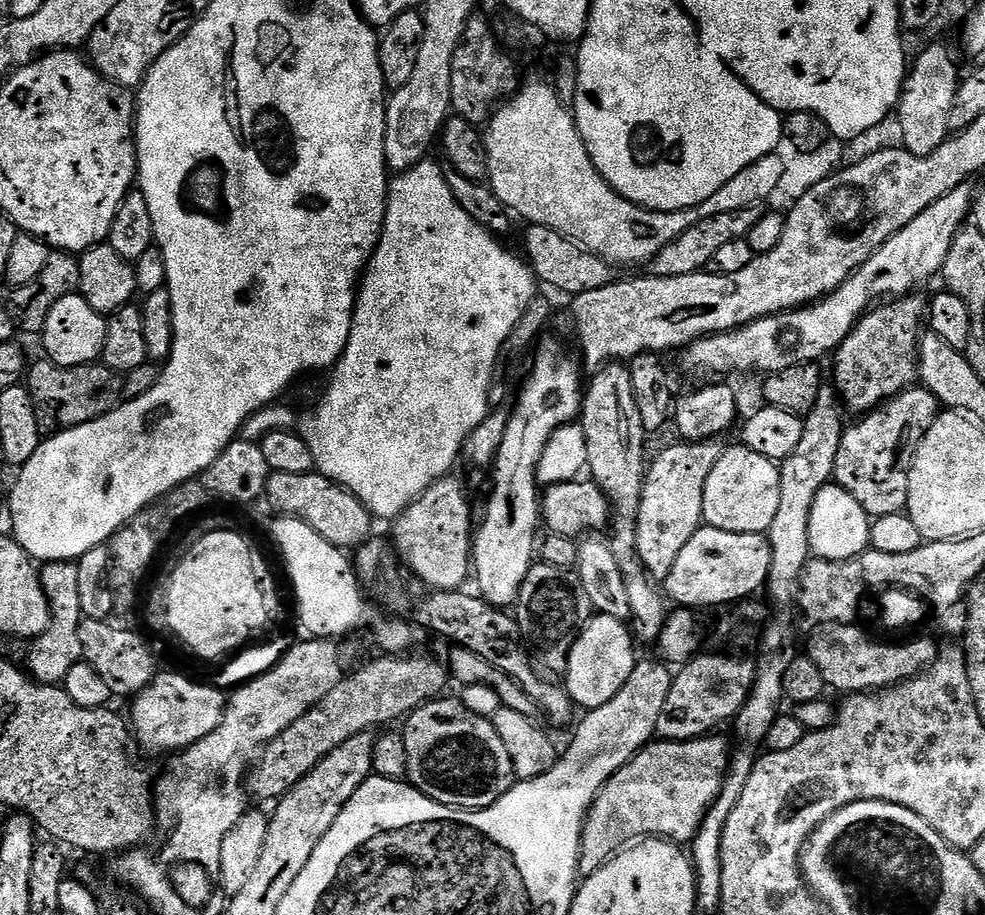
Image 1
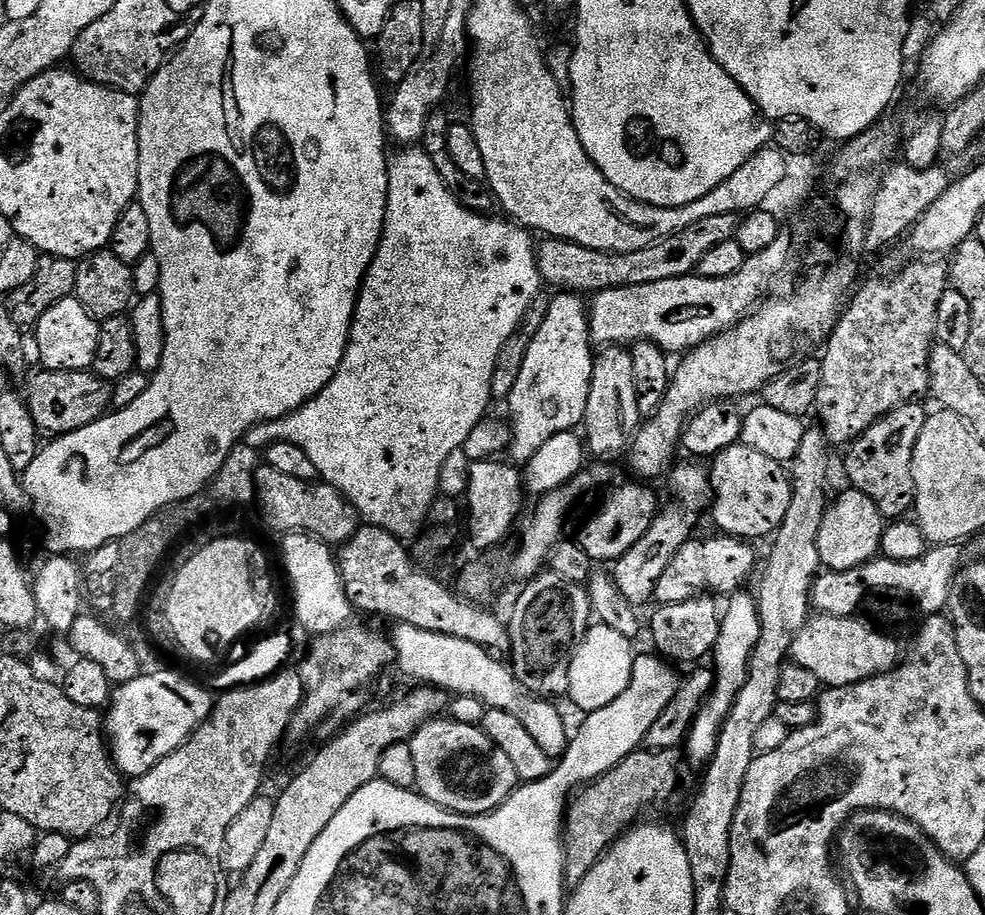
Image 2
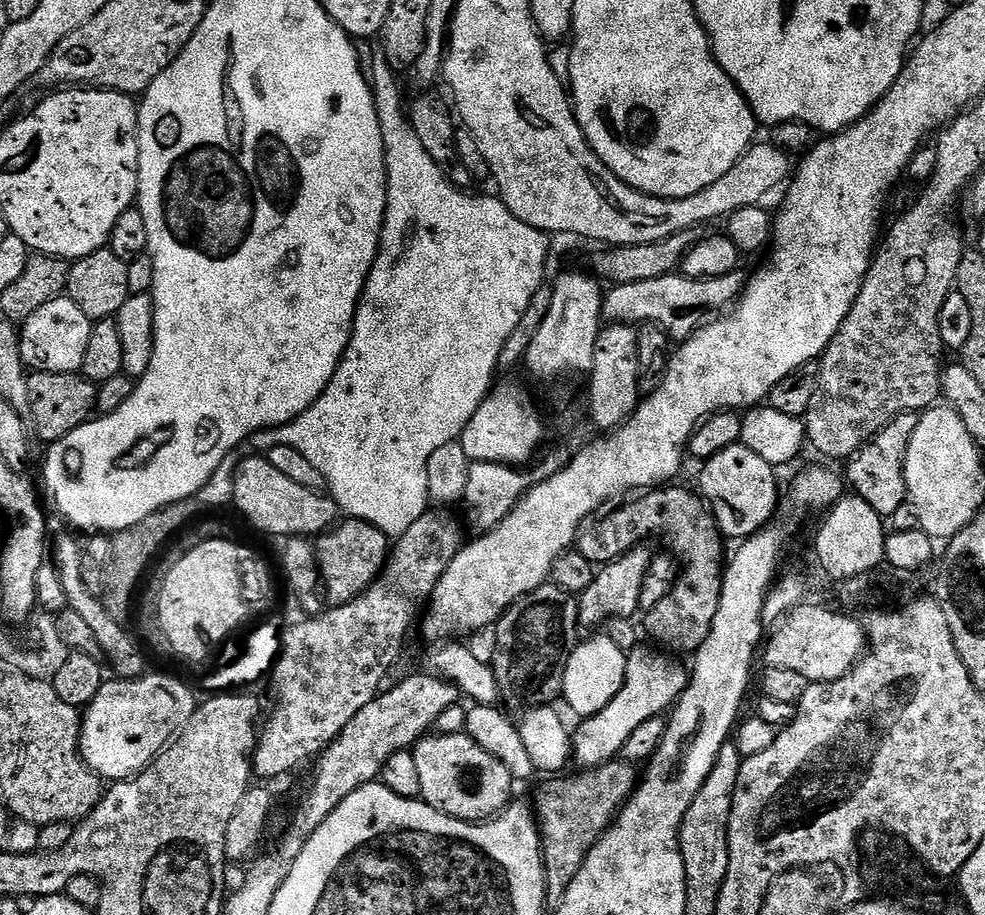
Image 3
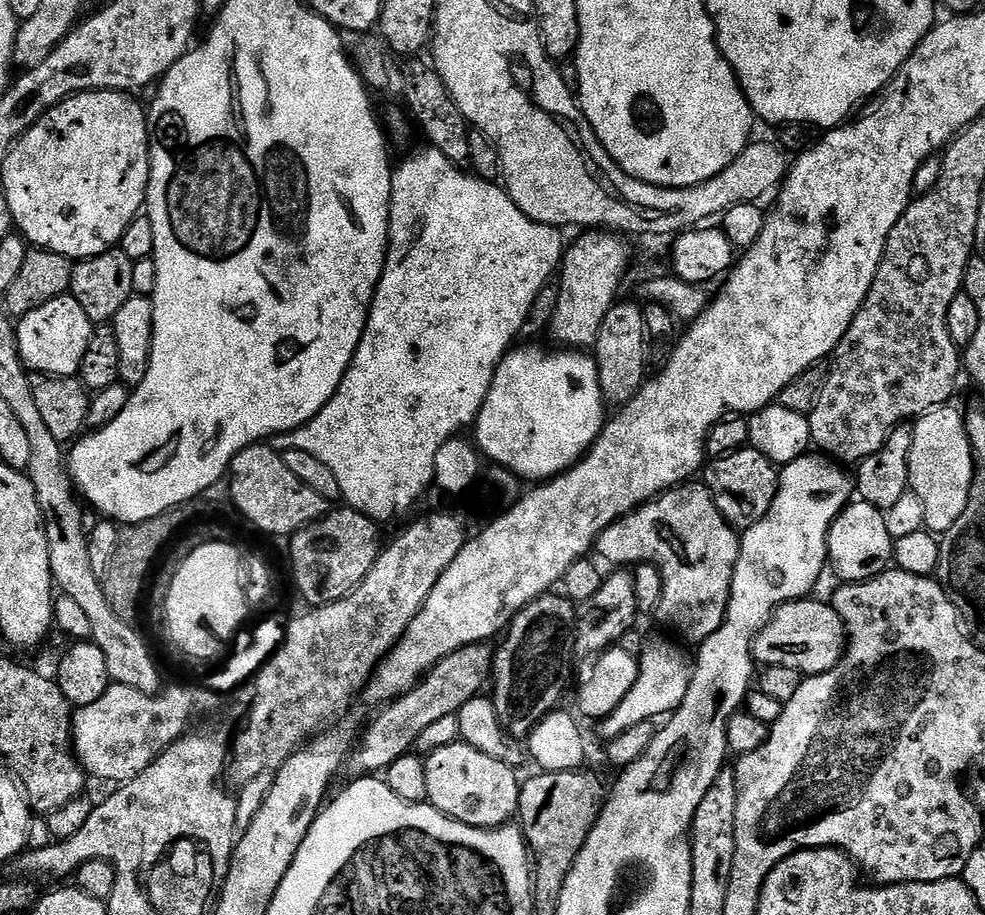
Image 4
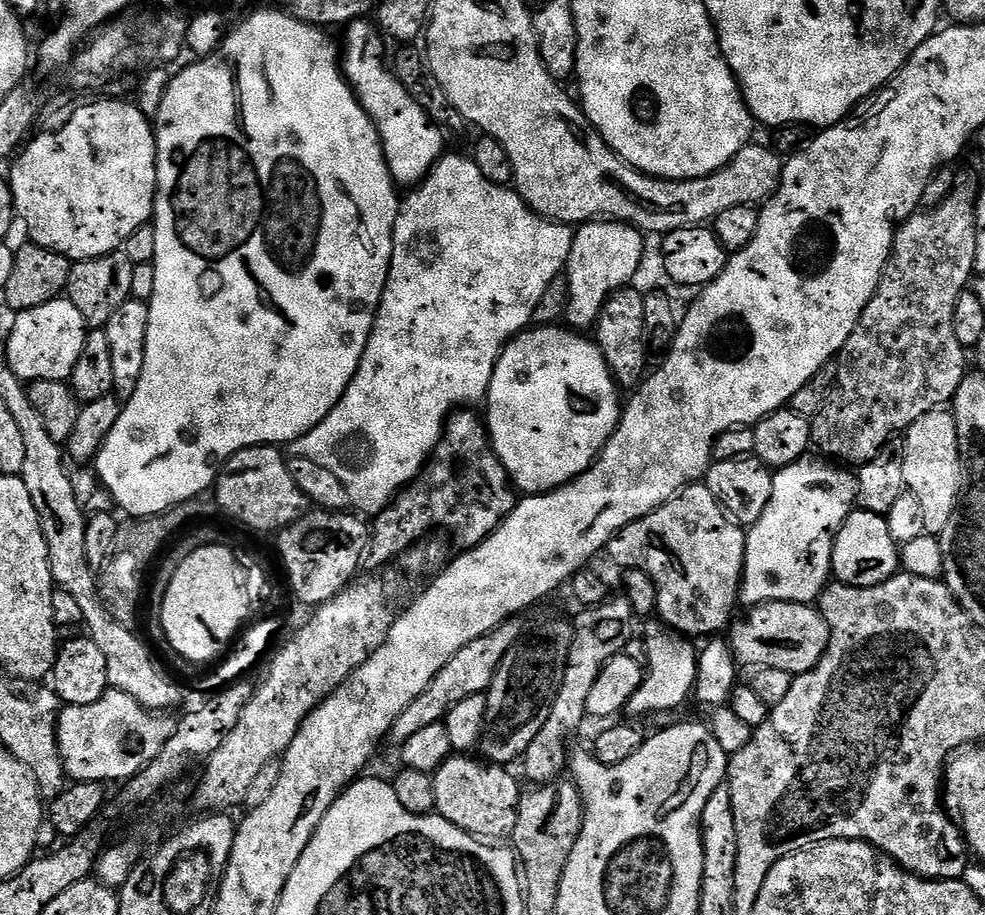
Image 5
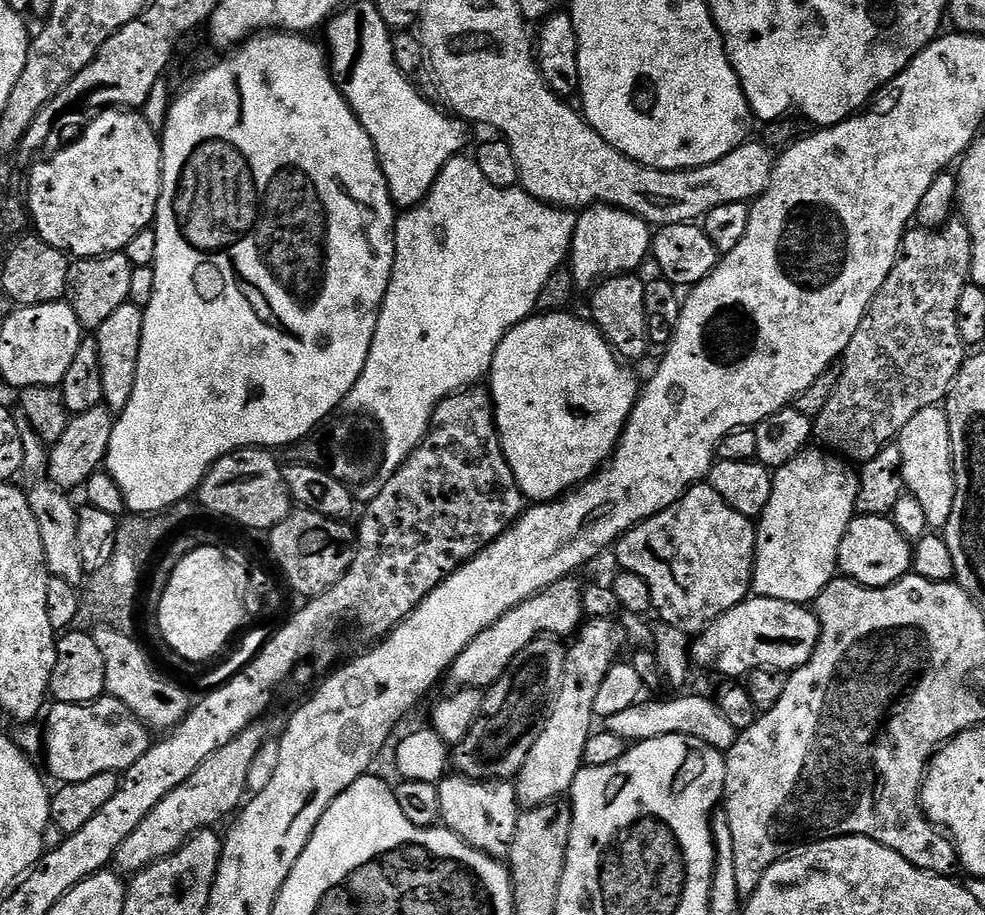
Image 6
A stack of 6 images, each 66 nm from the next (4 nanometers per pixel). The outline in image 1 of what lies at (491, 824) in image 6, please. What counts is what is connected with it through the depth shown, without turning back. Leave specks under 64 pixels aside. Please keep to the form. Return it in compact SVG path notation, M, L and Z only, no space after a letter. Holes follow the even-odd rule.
M444 699L430 700L421 708L413 708L403 721L402 735L408 767L407 783L418 789L429 800L438 802L447 808L461 810L489 808L494 802L498 802L498 798L502 798L502 794L510 791L517 779L510 754L502 740L498 738L491 719L468 712L459 699Z

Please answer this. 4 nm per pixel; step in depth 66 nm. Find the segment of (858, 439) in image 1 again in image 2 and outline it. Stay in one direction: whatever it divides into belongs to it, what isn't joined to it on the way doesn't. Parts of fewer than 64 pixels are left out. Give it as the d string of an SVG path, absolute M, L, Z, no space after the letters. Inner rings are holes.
M913 402L903 404L890 414L886 414L870 430L866 430L856 439L853 444L847 445L846 452L848 457L844 460L844 472L848 475L848 480L853 489L876 504L881 516L885 518L896 518L901 515L900 503L904 500L904 495L912 492L912 459L914 458L914 446L918 442L918 434L922 434L922 426L926 426L929 413L924 412L923 403Z

